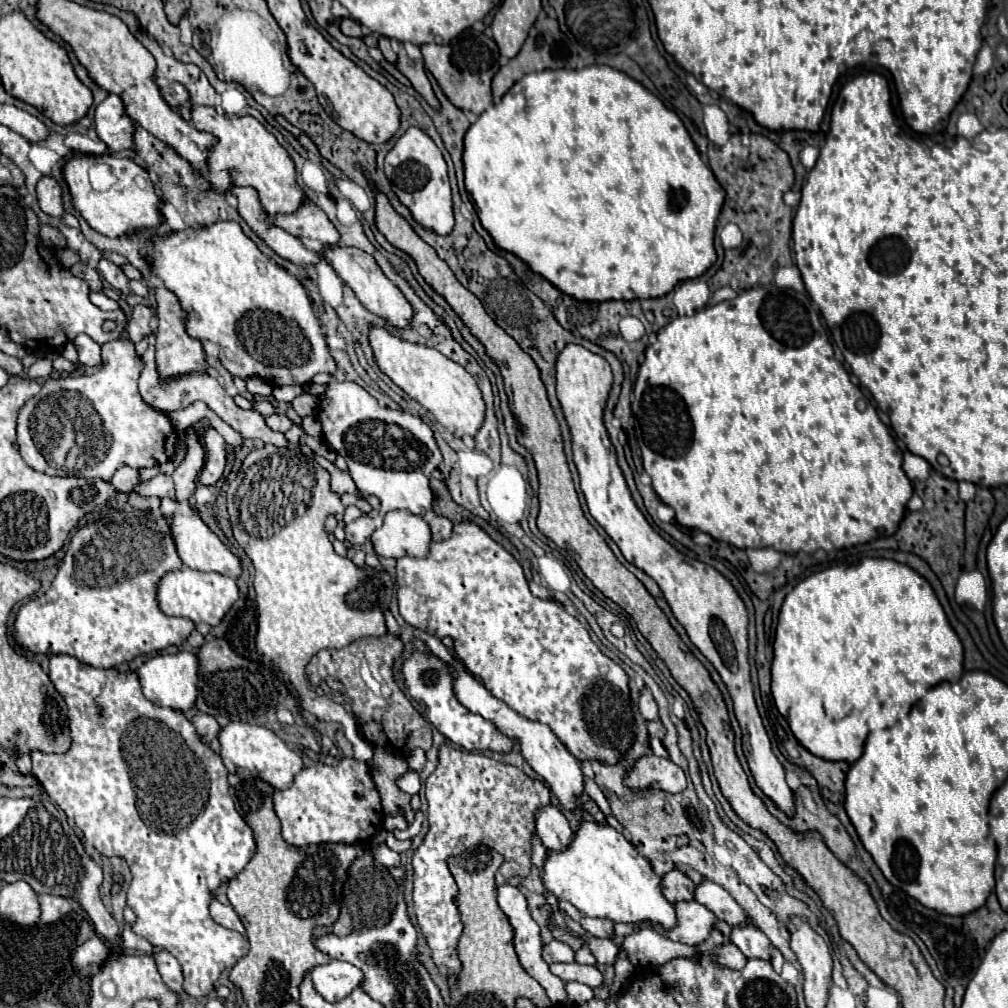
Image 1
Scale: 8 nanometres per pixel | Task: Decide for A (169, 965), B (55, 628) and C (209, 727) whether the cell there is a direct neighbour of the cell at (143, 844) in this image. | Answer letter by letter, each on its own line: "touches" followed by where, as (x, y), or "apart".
A: touches (179, 964)
B: touches (81, 662)
C: touches (198, 734)

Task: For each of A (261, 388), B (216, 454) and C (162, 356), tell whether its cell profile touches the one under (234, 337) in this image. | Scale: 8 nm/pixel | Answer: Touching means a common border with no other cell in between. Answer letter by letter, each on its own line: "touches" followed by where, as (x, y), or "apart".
A: touches (260, 378)
B: apart
C: touches (181, 310)

